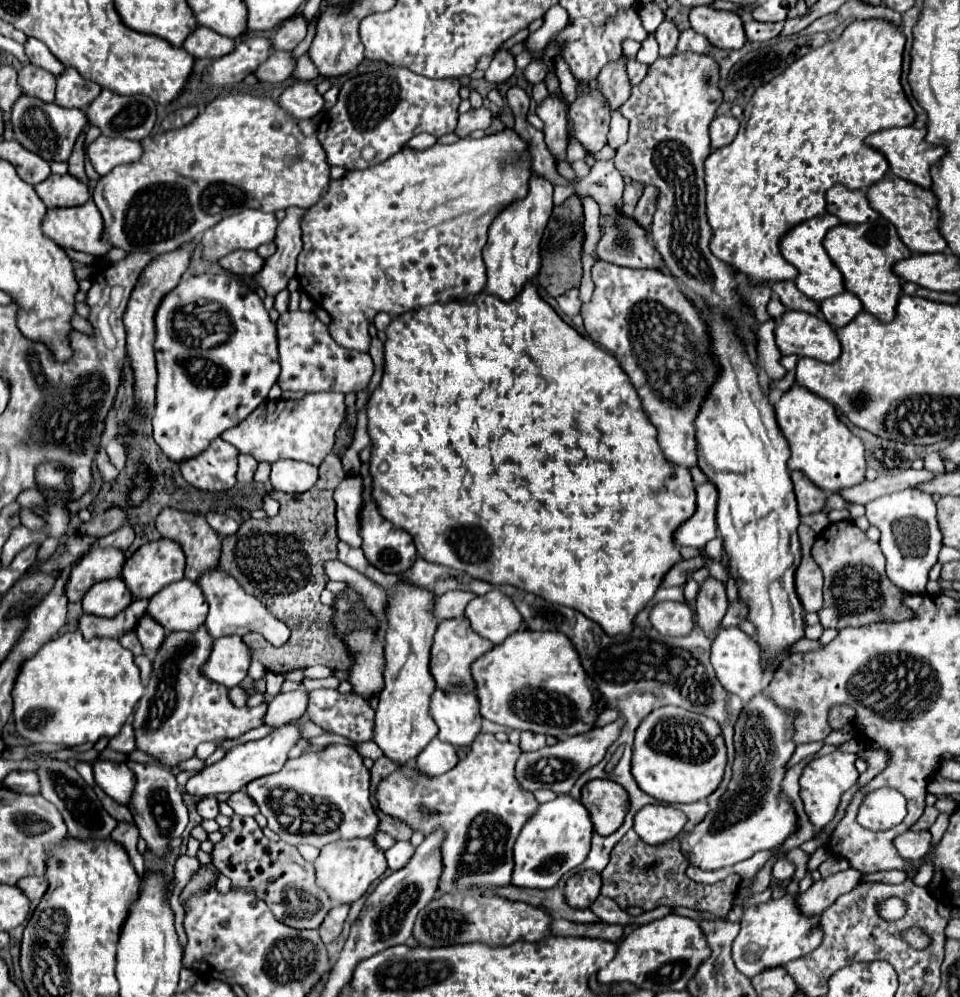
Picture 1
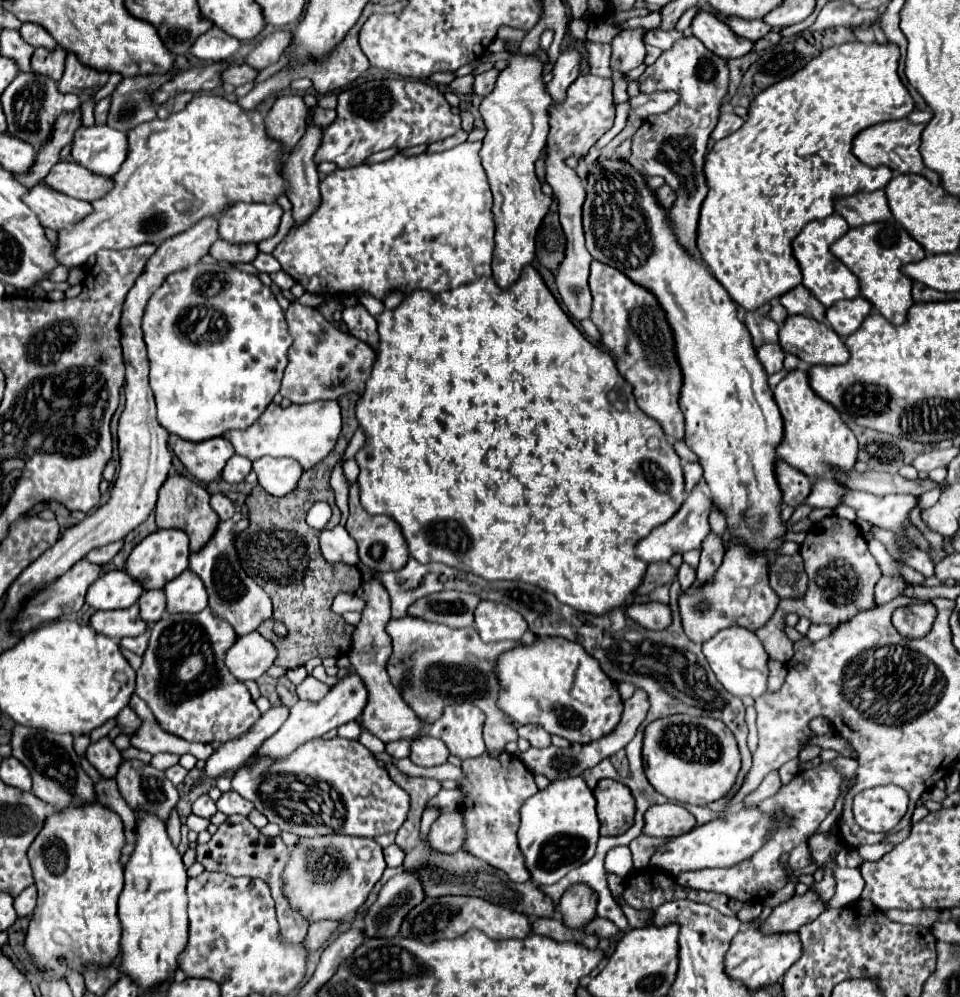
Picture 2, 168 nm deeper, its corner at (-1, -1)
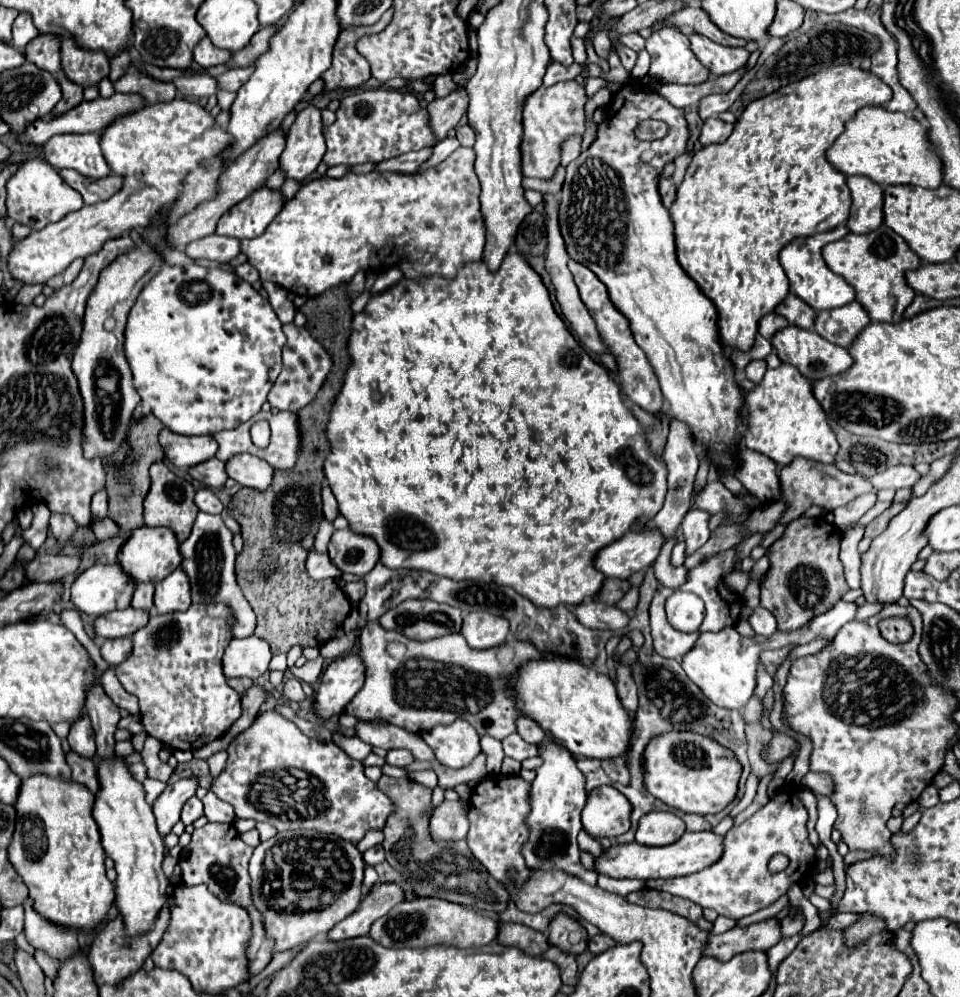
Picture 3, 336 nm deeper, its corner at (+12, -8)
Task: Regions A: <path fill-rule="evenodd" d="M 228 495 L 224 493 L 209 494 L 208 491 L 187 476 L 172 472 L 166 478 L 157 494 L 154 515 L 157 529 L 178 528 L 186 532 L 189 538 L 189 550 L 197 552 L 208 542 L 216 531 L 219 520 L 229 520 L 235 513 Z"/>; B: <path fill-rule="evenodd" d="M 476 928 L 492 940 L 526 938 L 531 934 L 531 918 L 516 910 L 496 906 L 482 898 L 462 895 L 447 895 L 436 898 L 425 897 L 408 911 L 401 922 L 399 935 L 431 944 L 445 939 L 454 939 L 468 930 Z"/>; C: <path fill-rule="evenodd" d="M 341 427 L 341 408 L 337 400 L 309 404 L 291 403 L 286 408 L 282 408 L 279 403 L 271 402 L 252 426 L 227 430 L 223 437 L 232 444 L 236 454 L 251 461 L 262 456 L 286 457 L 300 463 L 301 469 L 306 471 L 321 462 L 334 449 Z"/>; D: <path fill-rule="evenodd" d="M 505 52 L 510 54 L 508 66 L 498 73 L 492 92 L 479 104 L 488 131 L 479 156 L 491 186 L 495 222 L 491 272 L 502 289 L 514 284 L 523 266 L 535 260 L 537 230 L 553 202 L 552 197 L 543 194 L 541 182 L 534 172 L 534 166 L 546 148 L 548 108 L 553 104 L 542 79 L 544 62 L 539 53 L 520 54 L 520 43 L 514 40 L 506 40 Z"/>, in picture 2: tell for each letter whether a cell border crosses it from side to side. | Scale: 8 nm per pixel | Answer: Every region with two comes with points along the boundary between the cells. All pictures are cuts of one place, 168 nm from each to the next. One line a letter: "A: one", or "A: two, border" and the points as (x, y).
A: two, border (211, 494), (208, 501), (209, 505), (219, 519)
B: one
C: one
D: one

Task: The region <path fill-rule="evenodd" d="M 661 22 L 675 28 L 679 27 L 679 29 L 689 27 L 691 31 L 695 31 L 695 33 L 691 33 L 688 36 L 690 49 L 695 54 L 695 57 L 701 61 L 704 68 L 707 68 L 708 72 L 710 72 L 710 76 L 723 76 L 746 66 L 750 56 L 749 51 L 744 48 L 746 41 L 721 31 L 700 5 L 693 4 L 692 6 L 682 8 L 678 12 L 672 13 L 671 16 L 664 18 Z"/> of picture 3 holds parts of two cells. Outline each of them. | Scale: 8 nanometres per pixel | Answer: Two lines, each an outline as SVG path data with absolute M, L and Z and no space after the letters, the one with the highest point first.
M698 4L682 8L678 12L672 13L671 16L664 18L661 22L675 28L679 27L679 29L689 27L691 31L704 35L714 43L719 43L719 45L729 47L745 47L746 45L745 40L740 40L740 38L721 31Z
M691 33L688 36L690 49L701 61L710 76L723 76L746 66L750 53L744 47L729 47L714 43L704 35Z

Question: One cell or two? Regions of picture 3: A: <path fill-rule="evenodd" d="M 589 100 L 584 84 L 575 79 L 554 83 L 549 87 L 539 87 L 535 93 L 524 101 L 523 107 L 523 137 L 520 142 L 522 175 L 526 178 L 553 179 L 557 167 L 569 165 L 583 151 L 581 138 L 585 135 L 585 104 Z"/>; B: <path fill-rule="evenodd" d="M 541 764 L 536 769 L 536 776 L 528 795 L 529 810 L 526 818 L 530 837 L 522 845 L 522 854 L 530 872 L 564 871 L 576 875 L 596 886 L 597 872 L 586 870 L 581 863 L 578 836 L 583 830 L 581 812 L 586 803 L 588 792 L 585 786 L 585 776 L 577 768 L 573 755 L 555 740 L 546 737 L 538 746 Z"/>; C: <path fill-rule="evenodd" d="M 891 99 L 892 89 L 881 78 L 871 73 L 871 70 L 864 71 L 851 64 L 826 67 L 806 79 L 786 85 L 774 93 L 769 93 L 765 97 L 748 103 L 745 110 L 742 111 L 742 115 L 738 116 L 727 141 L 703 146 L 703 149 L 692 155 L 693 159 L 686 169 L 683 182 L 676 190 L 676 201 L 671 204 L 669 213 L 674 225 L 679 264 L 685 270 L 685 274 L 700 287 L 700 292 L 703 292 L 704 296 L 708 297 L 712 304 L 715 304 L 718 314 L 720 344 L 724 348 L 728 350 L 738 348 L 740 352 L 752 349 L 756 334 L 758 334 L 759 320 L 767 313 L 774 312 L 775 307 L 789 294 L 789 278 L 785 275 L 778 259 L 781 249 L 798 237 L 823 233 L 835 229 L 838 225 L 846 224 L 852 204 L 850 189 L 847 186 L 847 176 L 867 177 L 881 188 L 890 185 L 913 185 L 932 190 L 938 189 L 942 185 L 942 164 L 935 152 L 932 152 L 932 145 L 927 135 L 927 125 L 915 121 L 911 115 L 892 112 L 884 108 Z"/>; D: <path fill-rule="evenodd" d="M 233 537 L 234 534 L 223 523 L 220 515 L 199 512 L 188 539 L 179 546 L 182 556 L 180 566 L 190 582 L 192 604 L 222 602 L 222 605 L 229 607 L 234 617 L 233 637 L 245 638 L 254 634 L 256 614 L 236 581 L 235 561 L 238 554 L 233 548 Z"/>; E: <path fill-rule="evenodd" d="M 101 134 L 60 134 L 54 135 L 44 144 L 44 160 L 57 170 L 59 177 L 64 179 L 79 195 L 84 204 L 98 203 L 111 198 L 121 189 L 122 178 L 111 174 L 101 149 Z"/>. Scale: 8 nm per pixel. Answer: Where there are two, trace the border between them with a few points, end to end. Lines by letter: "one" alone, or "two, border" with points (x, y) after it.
A: two, border (580, 138), (577, 135), (572, 135), (561, 146), (561, 164)
B: one
C: two, border (883, 106), (862, 106), (843, 125), (842, 133), (825, 151), (826, 159), (846, 176)
D: one
E: two, border (57, 170), (65, 167), (72, 168), (92, 178), (100, 178), (110, 174)

